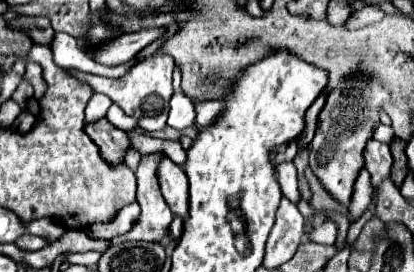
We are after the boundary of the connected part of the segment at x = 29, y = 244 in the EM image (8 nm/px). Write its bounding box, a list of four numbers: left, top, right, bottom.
[16,235,48,251]

